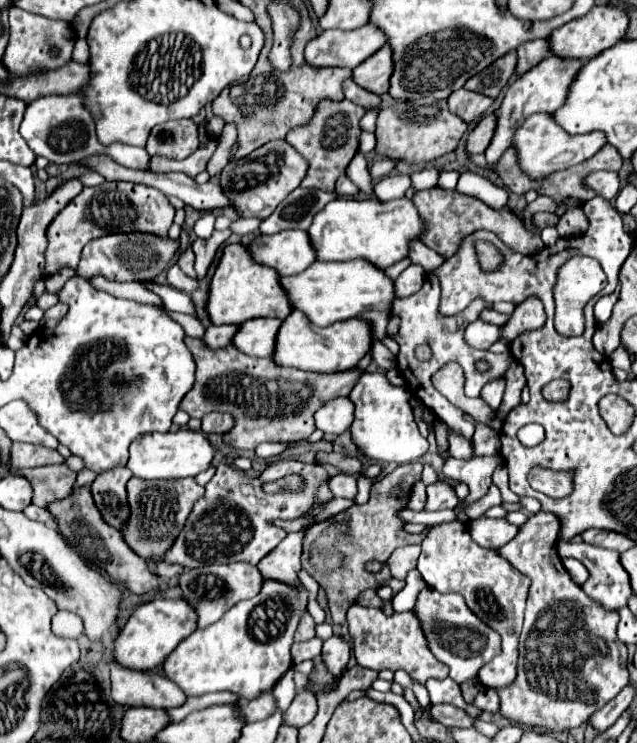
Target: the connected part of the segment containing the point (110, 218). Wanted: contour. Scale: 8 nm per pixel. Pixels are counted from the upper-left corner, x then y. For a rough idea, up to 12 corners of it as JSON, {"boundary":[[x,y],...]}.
{"boundary":[[147,185],[85,187],[47,227],[45,277],[109,233],[167,235],[175,209]]}

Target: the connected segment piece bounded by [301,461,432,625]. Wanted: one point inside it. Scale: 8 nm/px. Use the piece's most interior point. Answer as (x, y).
(376, 526)

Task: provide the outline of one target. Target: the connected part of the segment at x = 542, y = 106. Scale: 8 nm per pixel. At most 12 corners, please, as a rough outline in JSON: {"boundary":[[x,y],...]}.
{"boundary":[[545,57],[521,75],[499,109],[485,151],[491,167],[533,113],[563,107],[581,59]]}

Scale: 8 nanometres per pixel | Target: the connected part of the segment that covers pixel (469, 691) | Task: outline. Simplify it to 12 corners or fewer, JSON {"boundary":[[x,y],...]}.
{"boundary":[[479,679],[461,685],[467,703],[475,699],[483,685]]}

